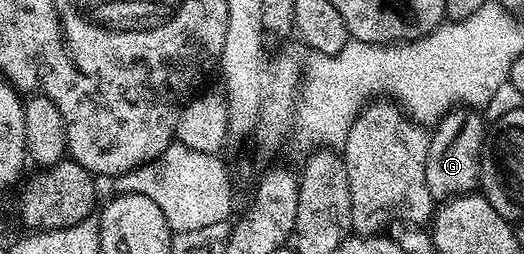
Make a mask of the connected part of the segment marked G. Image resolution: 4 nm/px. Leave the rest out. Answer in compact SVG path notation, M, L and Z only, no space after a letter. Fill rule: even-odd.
M458 106L437 121L437 133L434 131L429 137L427 154L427 190L431 190L434 201L444 202L453 196L464 196L478 187L483 172L479 157L487 139L487 124L481 121L481 115L480 111Z

